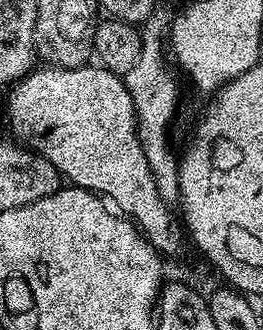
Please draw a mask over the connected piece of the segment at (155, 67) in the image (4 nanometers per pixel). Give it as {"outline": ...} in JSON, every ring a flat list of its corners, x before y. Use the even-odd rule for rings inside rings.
{"outline":[[146,38,142,42,139,61,123,76,128,92,131,93,137,117,137,135,143,145,144,156,151,166,156,188,165,203,174,204,180,196,178,189,178,166,174,155,169,151,169,127,177,109,179,91,170,71,165,67,161,47,157,40]]}

